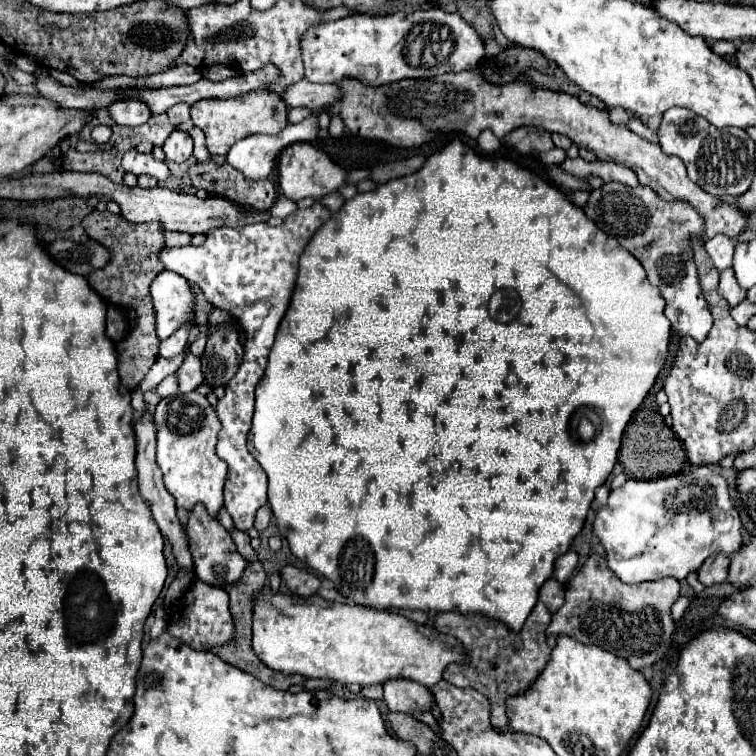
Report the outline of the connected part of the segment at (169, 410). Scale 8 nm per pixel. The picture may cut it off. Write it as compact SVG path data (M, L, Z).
M180 393L164 397L154 413L156 423L156 459L162 469L164 487L176 499L176 507L192 511L196 503L204 503L208 513L218 519L224 507L224 483L226 483L226 461L216 455L216 435L220 431L220 421L214 407L204 395Z

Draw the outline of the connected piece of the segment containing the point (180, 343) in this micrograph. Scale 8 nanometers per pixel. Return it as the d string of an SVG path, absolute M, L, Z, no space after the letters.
M190 317L174 335L170 335L168 339L164 339L160 343L160 357L176 357L180 353L186 351L186 345L188 345L188 335L190 335L190 329L194 325L194 317Z

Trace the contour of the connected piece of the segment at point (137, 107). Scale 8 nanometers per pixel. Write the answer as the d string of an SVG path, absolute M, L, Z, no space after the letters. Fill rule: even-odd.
M116 101L108 107L110 111L110 117L114 119L116 125L122 125L122 127L138 127L138 125L144 125L148 119L150 119L150 109L146 103L142 101Z

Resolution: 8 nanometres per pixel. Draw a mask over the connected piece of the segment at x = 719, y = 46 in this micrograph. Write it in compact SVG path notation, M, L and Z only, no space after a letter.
M719 40L712 45L712 50L717 55L724 57L727 56L727 54L735 54L737 49L732 42Z

